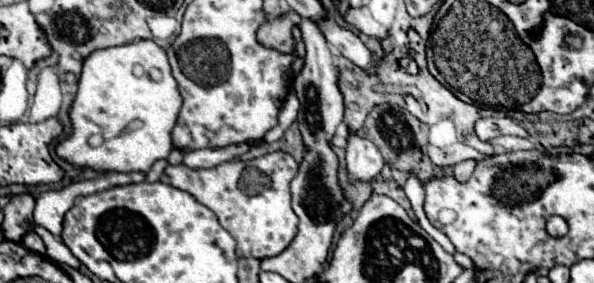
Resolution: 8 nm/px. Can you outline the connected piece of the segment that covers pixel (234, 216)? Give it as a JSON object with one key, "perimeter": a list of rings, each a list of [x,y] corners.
{"perimeter":[[[285,152],[247,162],[223,162],[209,170],[189,170],[187,166],[167,166],[161,182],[191,194],[197,202],[213,210],[219,224],[235,238],[237,258],[271,258],[281,254],[297,234],[299,218],[291,208],[289,182],[295,178],[299,164]]]}

